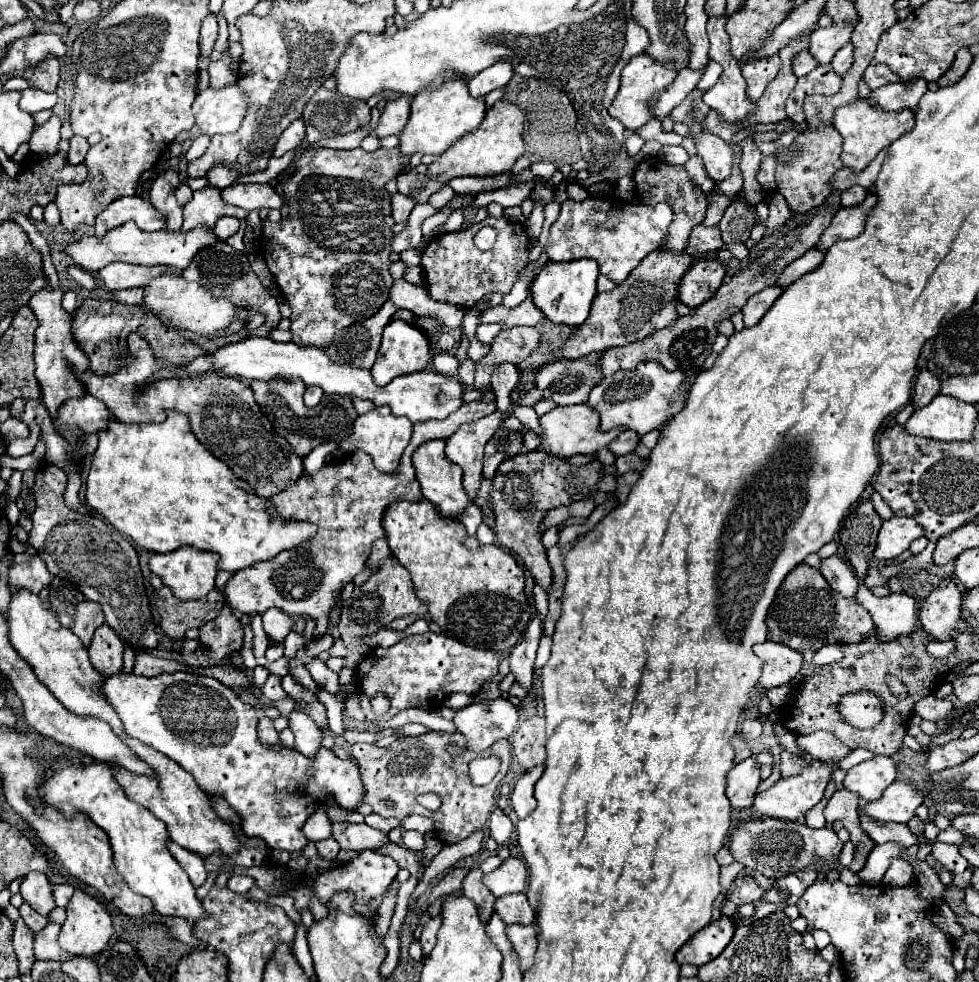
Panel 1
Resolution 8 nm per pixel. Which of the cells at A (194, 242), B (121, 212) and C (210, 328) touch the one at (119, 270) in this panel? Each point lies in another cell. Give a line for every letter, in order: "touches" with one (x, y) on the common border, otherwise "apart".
A: touches (139, 264)
B: apart
C: touches (161, 273)

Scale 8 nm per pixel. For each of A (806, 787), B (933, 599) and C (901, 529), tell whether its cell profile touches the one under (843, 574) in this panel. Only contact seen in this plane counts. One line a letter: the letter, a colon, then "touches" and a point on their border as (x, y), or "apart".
A: apart
B: apart
C: apart

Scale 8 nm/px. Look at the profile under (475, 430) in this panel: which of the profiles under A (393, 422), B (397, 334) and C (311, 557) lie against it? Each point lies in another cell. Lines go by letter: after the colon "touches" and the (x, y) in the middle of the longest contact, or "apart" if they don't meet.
A: apart
B: apart
C: touches (469, 422)

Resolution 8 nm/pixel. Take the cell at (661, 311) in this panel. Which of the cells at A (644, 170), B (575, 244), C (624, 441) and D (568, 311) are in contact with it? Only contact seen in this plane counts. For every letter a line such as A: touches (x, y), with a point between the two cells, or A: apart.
A: touches (673, 249)
B: touches (638, 264)
C: apart
D: touches (589, 311)

